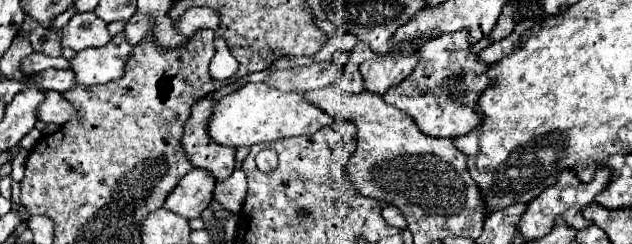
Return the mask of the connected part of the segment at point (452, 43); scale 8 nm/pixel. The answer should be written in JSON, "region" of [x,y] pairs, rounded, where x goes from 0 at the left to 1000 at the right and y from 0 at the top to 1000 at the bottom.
{"region":[[[742,123],[682,156],[663,197],[663,213],[666,246],[660,279],[634,344],[616,361],[606,410],[660,492],[660,516],[676,557],[720,566],[755,525],[764,484],[761,459],[755,459],[755,418],[767,361],[780,344],[771,303],[780,262],[764,262],[758,230],[745,213]]]}

